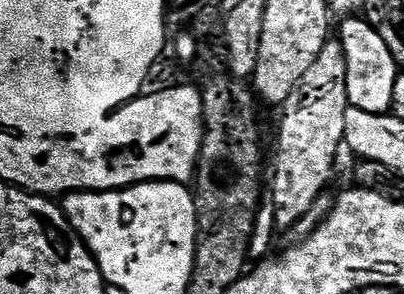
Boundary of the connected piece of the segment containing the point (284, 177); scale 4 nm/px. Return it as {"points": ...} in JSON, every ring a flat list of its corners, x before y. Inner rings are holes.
{"points":[[327,41,324,49,320,49,320,57,316,57,316,61,308,65,308,73,300,77,296,89,292,89,292,93,280,107,282,120,278,123,278,152,274,155,274,176,271,179,269,176,268,179,268,191,275,203,275,228,293,228,297,219,323,194,325,187,322,186,329,181,330,174,334,171,338,150,343,150,344,147,344,117,349,106,344,49,337,41]]}

